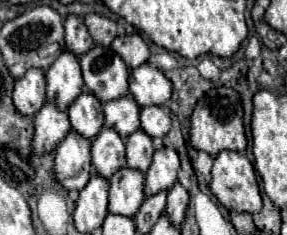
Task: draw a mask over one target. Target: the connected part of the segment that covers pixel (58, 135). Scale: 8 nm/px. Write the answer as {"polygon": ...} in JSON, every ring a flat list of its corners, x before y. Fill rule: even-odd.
{"polygon":[[49,102,35,114,33,124,35,124,35,132,33,132,31,146,33,146,33,152,39,156,53,152,57,144,65,140,65,136,71,130,67,114,57,110]]}

